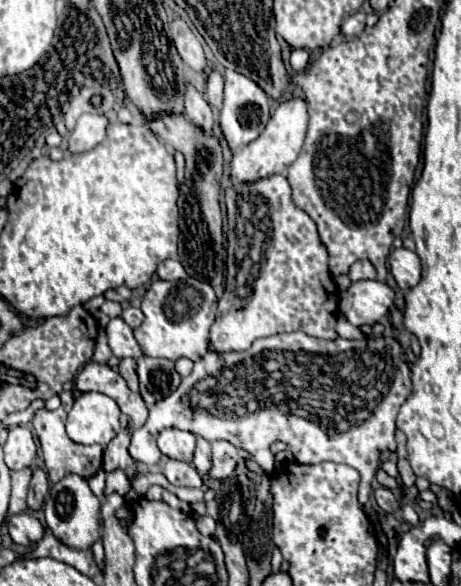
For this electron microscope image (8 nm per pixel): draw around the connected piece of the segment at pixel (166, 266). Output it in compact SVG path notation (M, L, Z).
M165 260L157 268L157 276L161 280L183 280L183 278L187 278L187 272L185 272L185 268L181 266L179 260Z

